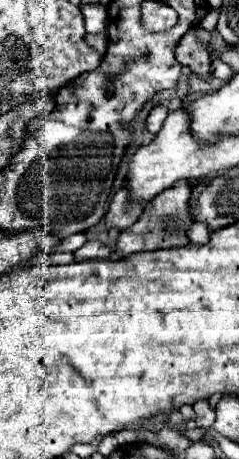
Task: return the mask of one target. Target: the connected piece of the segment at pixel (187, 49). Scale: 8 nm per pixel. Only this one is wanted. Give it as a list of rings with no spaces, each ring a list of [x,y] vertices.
[[[189,31],[177,45],[177,61],[181,65],[187,65],[195,75],[209,77],[211,73],[211,57],[207,53],[207,47],[197,39],[195,31]]]

